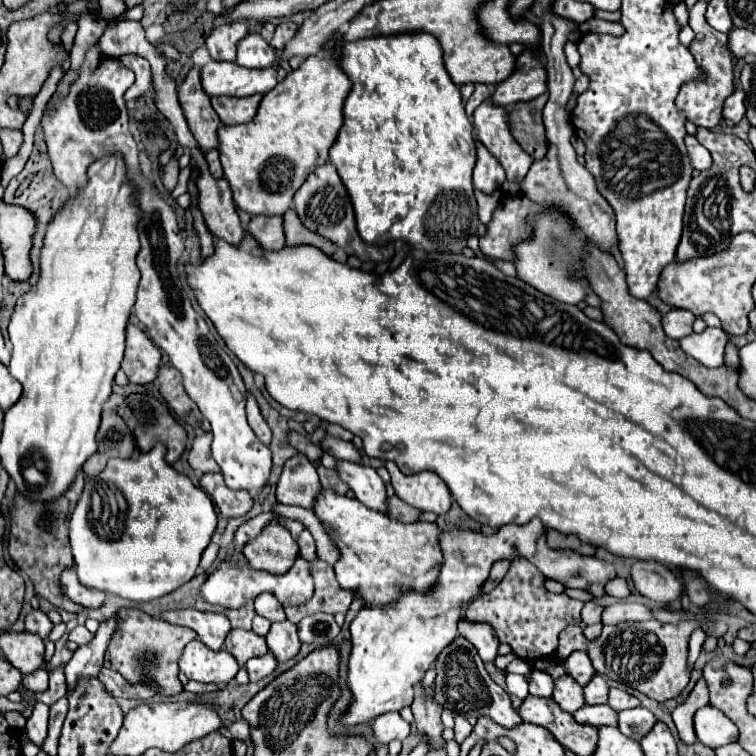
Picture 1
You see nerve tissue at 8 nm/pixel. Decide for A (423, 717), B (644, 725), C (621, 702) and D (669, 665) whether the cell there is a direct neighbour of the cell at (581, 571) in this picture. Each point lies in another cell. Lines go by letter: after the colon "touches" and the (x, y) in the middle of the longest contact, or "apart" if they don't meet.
A: touches (414, 691)
B: apart
C: apart
D: apart

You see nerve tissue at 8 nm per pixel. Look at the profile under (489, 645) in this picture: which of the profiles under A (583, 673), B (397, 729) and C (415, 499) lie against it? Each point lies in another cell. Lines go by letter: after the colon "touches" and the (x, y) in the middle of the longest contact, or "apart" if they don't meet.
A: apart
B: apart
C: apart

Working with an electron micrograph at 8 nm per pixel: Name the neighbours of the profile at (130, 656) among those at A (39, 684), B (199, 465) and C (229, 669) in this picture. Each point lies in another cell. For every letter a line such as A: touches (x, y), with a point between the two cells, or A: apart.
A: apart
B: apart
C: touches (182, 651)

